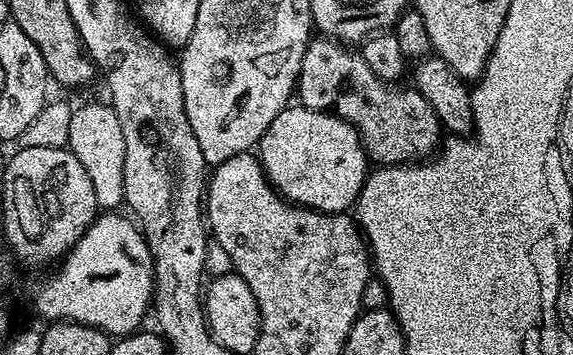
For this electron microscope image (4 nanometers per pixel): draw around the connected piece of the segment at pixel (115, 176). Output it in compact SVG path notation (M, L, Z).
M93 104L90 106L90 108L78 108L77 106L72 109L73 112L71 114L70 138L67 147L70 152L73 152L75 154L75 158L79 158L79 162L83 166L83 170L87 170L87 178L91 178L91 187L93 187L95 190L95 198L97 199L98 209L113 210L118 207L116 204L120 205L125 199L125 195L123 194L123 154L125 153L125 143L121 141L123 138L123 130L119 126L119 118L113 113L112 107L104 107L105 108L100 108L99 105Z

